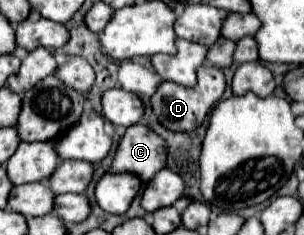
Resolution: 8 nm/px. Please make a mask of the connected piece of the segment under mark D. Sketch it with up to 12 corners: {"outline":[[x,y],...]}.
{"outline":[[214,66],[198,84],[162,82],[150,106],[162,126],[186,132],[204,122],[226,80]]}

